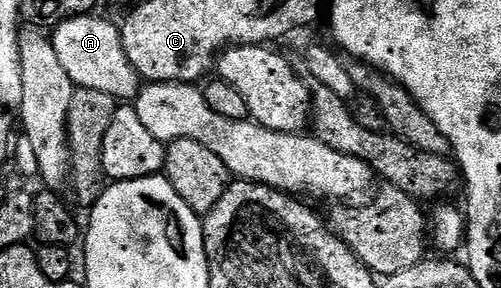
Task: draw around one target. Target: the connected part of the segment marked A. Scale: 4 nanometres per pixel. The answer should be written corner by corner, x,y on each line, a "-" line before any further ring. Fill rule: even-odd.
96,17
67,18
55,27
50,34
54,52
58,52
58,60
62,68
66,68
66,76
70,76
77,87
94,88
117,100
135,99
142,89
142,79
122,48
120,26

